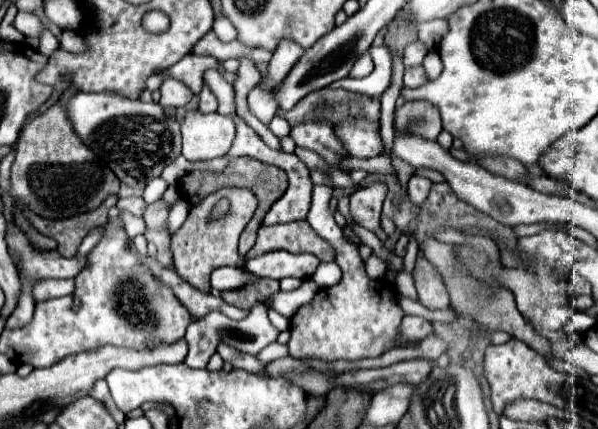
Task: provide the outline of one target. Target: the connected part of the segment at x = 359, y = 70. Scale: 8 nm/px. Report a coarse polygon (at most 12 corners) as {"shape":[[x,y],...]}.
{"shape":[[369,54],[351,68],[351,78],[371,74],[373,60]]}

